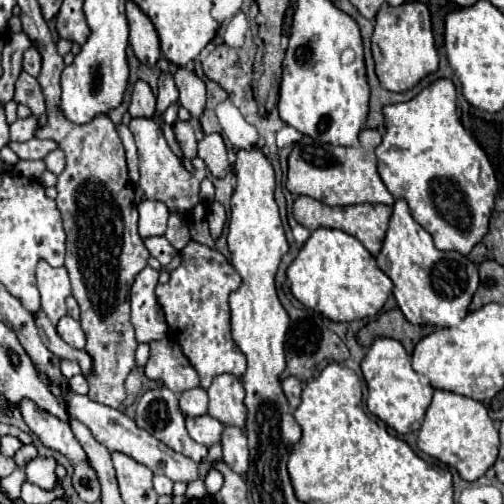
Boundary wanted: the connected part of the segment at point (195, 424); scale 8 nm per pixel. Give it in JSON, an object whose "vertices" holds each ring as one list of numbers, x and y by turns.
{"vertices":[[201,415,201,417,185,417,185,423,187,423,187,431,189,435,197,441,197,443,203,443,207,447,211,447,213,443,217,443,221,439,221,431,223,431,223,425,209,417,209,415]]}

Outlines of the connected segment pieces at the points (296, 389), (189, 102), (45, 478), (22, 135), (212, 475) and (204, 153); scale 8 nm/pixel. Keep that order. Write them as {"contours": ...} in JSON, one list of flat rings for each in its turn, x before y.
{"contours":[[[287,377,281,381,281,385,283,385,283,393,287,395,291,409,297,409,297,405,301,403,301,391,303,391,301,383,295,377]],[[177,69,175,73,175,85,179,89,179,103,191,113,193,121,201,119,201,113,205,111,205,83,187,69]],[[35,457,29,463,25,463,23,467,25,467,25,477,29,483,35,483,43,489,55,487,53,471,57,467,57,461,53,457]],[[31,115,27,119,17,119,11,125,11,141,29,141,37,129,37,119]],[[211,469,209,475,207,475,207,479,205,479,205,487,207,487,207,491,209,491,211,495,215,495,215,493,221,491,223,481,225,481,225,479,223,479,223,473,217,471,217,469]],[[219,133,205,135,199,141,199,157,205,161,213,177,225,177,229,173,229,155]]]}

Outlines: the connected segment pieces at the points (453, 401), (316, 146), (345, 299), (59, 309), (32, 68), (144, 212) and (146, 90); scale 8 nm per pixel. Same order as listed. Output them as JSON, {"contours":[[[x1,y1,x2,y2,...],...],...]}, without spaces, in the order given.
{"contours":[[[437,389,425,413,425,421,419,429,417,445,423,453,457,469,465,481,475,481,495,463,499,449,499,435,483,403,471,397]],[[377,129,361,131,359,147,335,147,329,143,303,137,289,155,287,189,293,195,307,195,327,205,357,205,357,203,385,203,393,205,391,193,383,185,377,173,375,147,381,143,381,133]],[[315,229,311,237,303,243,299,255,293,259,293,263,287,267,287,279,291,283,291,293,297,301,301,301,305,307,319,311,331,321,355,321,373,317,387,301,391,293,391,279,377,267,375,257,355,239,353,235,339,231,339,229]],[[47,261,37,265,37,289,41,293,41,307,53,325,67,315,65,299,71,295,71,283,65,267,51,267]],[[29,47,29,49,25,51,25,55,23,55,23,69,25,69,27,73,31,73,33,77,39,75,41,55,39,55,39,51,37,51,35,47]],[[145,199,143,203,139,203,137,209,139,209,139,235,141,237,153,237,153,235,165,233,169,209,165,209,161,201]],[[137,79,133,85,129,113,131,117,153,117,155,113,155,95,151,87,141,79]]]}

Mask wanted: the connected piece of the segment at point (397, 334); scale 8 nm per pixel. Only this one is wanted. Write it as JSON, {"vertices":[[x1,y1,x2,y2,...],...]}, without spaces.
{"vertices":[[395,307,391,311,385,311,377,317,377,321,369,321,359,333,357,333,357,341,363,347,369,347,371,341,375,337,391,337,391,339,399,339,403,343,403,347,411,353,415,343,421,339,421,327,419,325,411,325,409,321,405,321,405,315]]}

